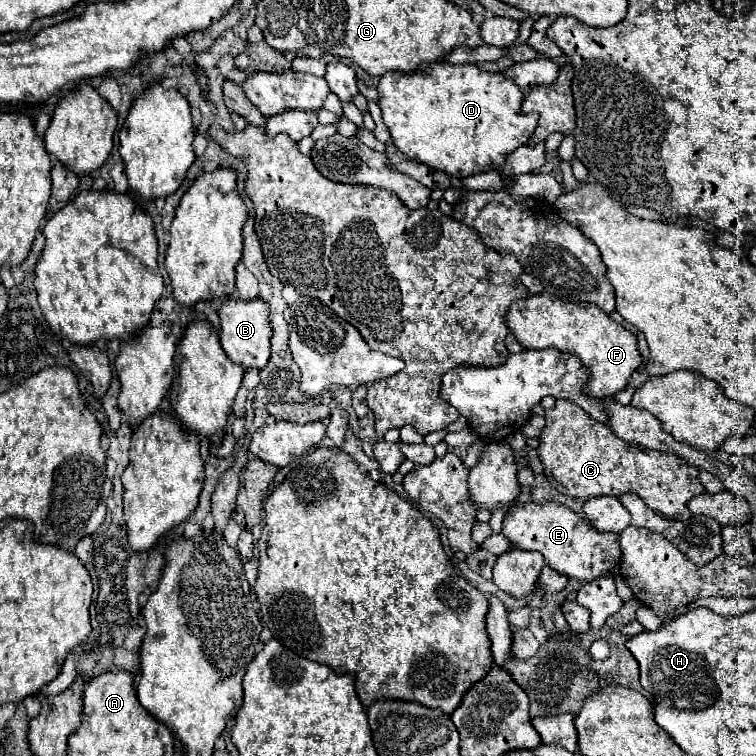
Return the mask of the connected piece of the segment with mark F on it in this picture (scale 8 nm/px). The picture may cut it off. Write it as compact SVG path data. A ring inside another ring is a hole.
M543 292L513 302L505 314L505 320L507 328L513 332L523 348L555 348L559 352L569 352L577 356L589 368L589 378L585 384L585 394L589 398L603 400L607 396L615 396L627 386L631 374L641 364L635 334L613 322L601 308L593 304L571 304Z

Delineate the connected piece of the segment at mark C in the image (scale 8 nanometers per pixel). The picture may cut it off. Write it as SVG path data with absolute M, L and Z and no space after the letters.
M557 400L553 408L545 410L545 420L547 424L537 452L545 466L545 476L561 494L573 498L595 498L609 494L619 498L625 492L635 492L657 514L669 516L671 520L691 518L687 502L705 492L699 482L699 468L685 464L685 460L675 454L627 444L613 434L607 422L593 420L581 410L581 406L569 400Z

